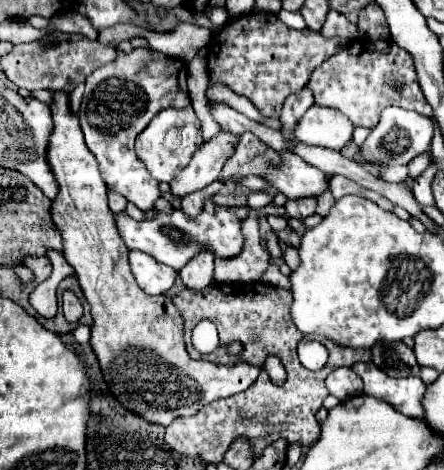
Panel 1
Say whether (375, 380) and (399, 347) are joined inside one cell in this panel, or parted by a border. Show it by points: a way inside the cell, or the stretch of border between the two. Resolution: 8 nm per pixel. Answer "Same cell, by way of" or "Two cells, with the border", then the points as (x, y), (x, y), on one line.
Two cells, with the border (371, 361), (372, 364), (375, 364), (378, 368), (380, 368), (382, 372), (385, 372), (388, 376), (394, 378), (405, 378), (406, 376), (419, 376)

